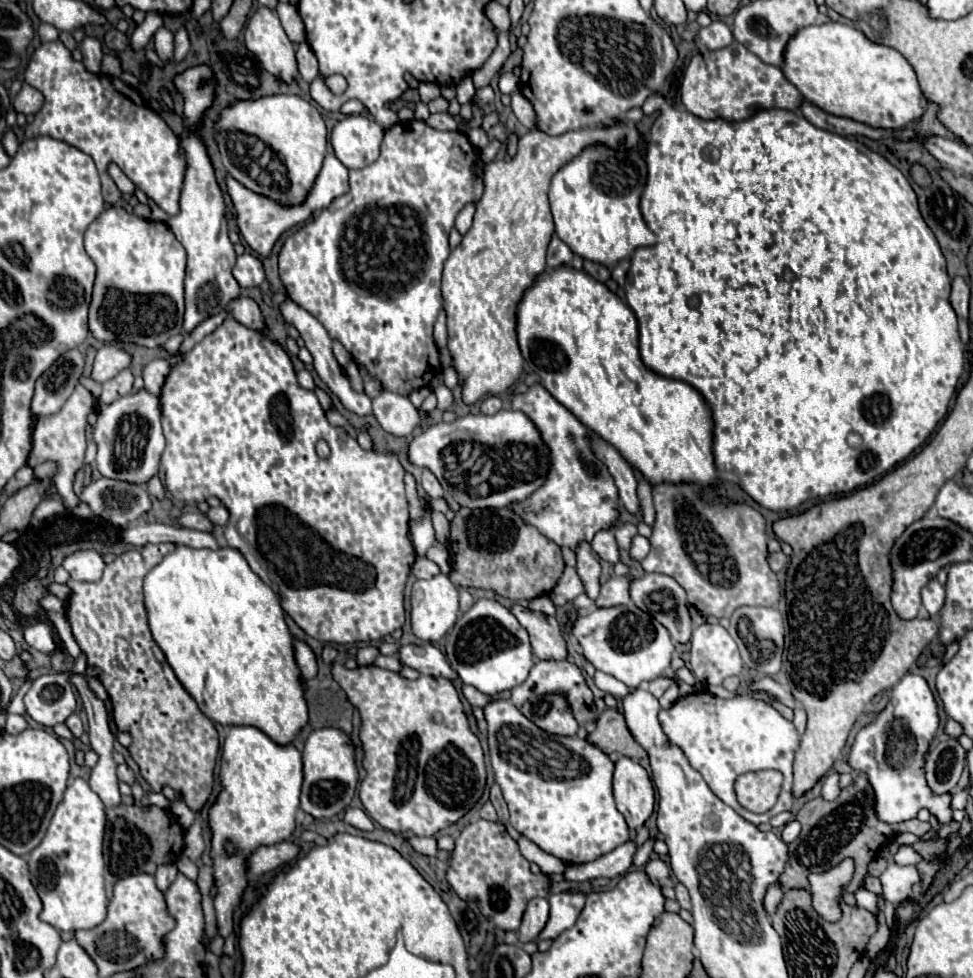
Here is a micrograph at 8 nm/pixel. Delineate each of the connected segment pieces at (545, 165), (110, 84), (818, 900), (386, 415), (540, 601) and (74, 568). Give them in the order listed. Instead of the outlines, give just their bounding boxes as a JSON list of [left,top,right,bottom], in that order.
[[442,123,640,405],[24,41,188,215],[808,857,854,923],[372,391,430,435],[528,597,554,615],[62,549,104,581]]

